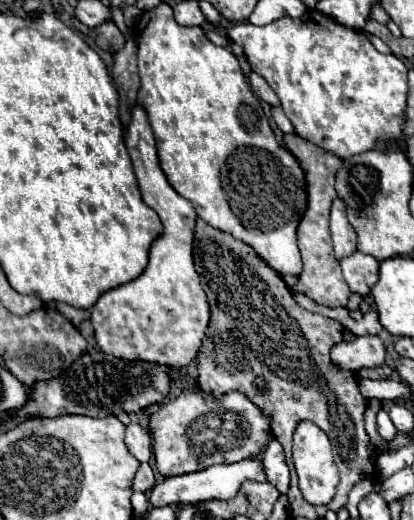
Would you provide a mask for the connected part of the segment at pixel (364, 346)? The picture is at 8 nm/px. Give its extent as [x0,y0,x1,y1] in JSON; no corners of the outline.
[332,335,386,369]

